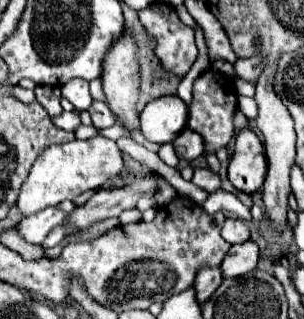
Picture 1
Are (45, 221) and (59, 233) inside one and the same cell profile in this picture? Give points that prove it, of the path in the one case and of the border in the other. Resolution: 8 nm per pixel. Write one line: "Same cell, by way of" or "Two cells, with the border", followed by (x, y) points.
Two cells, with the border (41, 244), (45, 240), (45, 237), (47, 237), (47, 235), (49, 234), (49, 231), (51, 231), (51, 229), (56, 228), (56, 226), (63, 225)

